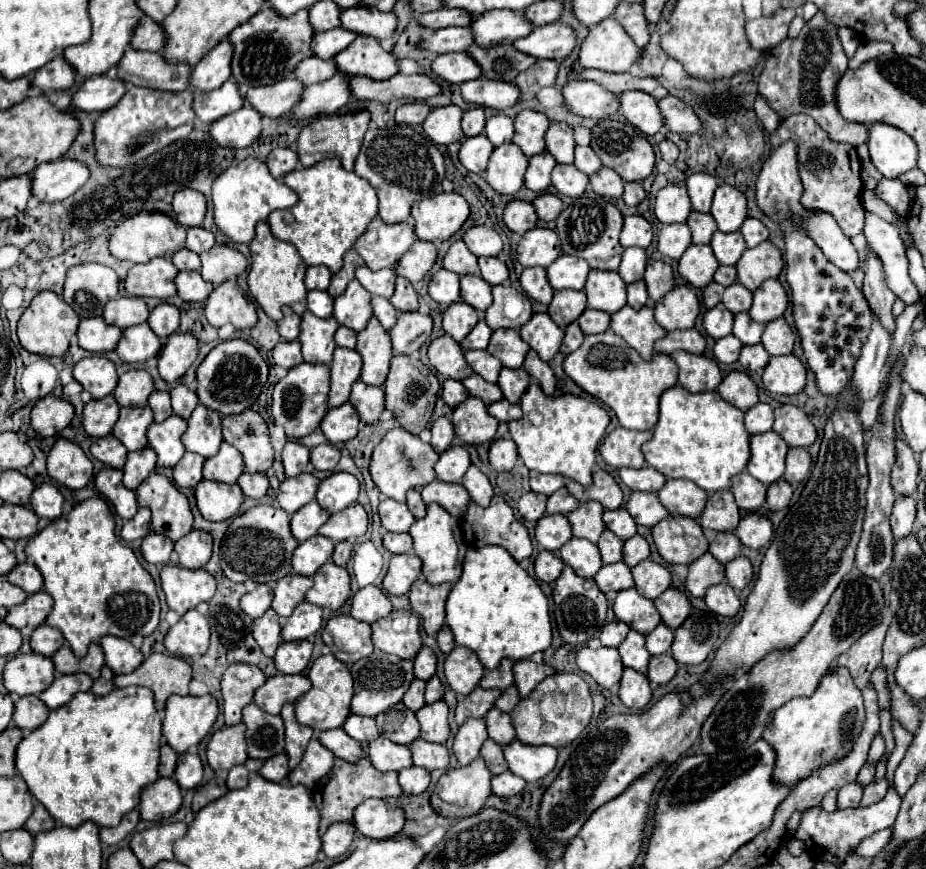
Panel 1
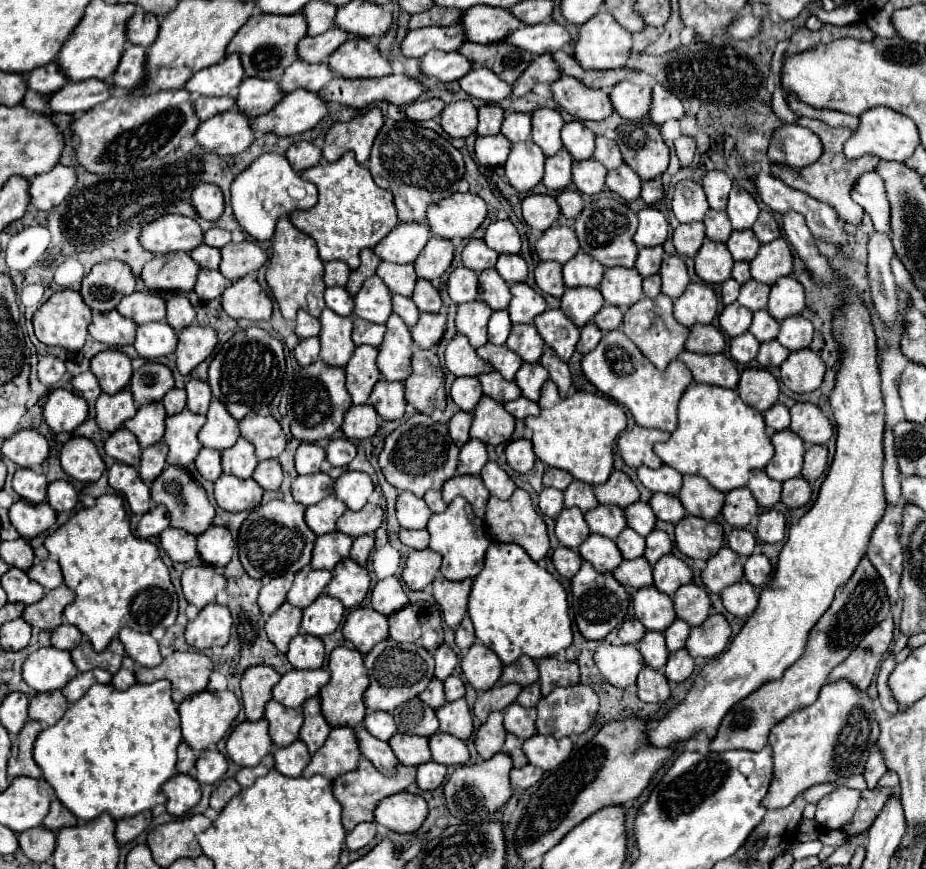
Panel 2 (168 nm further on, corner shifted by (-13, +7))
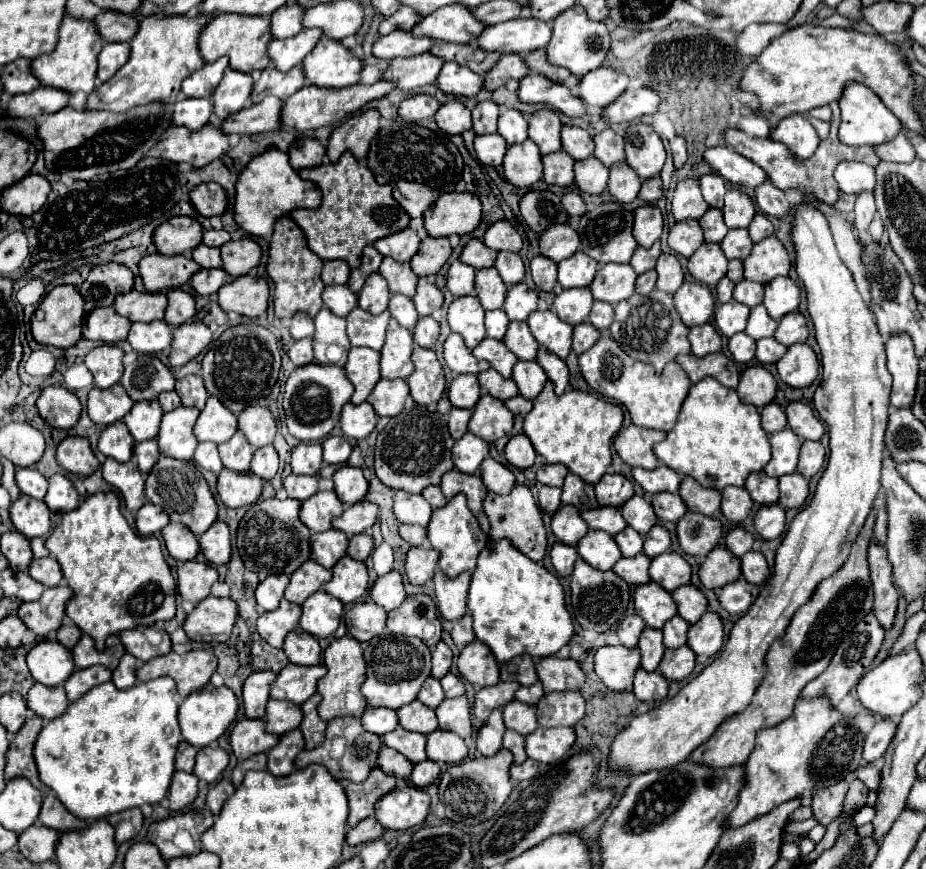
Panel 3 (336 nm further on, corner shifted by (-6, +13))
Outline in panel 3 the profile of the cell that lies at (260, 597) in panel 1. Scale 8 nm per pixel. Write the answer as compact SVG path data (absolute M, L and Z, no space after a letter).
M270 574L266 576L258 588L256 588L256 600L258 600L258 606L262 610L274 610L278 608L282 596L284 596L284 590L288 586L288 576L282 576L282 574Z

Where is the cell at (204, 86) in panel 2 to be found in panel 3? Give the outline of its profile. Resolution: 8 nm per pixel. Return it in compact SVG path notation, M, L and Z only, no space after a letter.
M220 58L216 62L204 64L204 68L196 70L192 76L188 76L182 82L182 92L188 98L210 98L218 82L222 80L224 70L228 68L228 58Z

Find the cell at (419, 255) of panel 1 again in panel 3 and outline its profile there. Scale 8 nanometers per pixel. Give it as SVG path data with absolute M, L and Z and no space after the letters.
M426 236L420 242L420 250L412 258L410 264L412 264L412 270L416 272L416 276L434 276L446 264L450 254L452 254L452 246L450 246L448 238Z

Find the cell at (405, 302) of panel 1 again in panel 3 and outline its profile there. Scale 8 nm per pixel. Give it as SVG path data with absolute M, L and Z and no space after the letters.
M420 278L418 290L416 290L416 296L412 298L412 302L416 304L416 310L420 316L432 316L432 312L444 304L444 296L436 288L434 282L430 282L428 278Z

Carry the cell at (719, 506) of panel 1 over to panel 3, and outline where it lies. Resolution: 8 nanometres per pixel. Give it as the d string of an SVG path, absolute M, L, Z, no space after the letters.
M724 488L722 490L722 514L732 522L742 522L752 510L752 498L746 488Z

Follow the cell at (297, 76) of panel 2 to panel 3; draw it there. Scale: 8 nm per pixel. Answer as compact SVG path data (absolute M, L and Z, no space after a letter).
M296 66L290 72L278 72L276 68L266 68L262 70L260 80L254 84L252 88L252 104L258 104L262 98L266 96L276 96L280 100L286 100L288 96L292 96L294 92L298 92L298 88L302 88L306 84L306 78L302 76L302 68Z

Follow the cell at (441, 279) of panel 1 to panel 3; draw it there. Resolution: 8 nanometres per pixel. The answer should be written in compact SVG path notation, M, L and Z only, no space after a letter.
M454 260L448 270L446 286L454 296L466 296L474 292L474 268L468 264L462 264L460 260Z

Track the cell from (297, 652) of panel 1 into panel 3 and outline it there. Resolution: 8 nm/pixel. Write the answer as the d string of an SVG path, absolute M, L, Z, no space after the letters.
M294 630L284 640L284 652L290 662L298 666L314 666L320 662L320 644L314 636Z

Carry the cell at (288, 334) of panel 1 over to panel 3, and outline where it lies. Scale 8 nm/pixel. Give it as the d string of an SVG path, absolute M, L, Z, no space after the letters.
M298 312L294 318L292 318L292 324L290 324L290 334L294 340L302 340L302 338L308 338L314 334L314 320L304 314L304 312Z

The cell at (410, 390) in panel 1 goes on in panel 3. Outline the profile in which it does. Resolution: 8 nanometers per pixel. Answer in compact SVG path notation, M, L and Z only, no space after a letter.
M416 346L412 352L412 362L416 368L406 380L410 386L410 396L420 406L438 402L446 388L446 378L434 350Z

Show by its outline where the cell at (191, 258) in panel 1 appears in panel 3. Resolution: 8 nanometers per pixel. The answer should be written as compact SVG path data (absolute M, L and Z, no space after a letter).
M198 244L192 250L192 260L196 260L202 268L218 268L218 266L222 266L220 248L210 248L206 244Z

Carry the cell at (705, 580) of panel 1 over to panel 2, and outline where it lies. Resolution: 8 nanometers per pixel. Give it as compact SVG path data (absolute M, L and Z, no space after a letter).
M723 546L711 560L707 560L705 570L701 572L701 580L709 592L719 594L723 588L743 580L743 562L741 556L731 548Z

